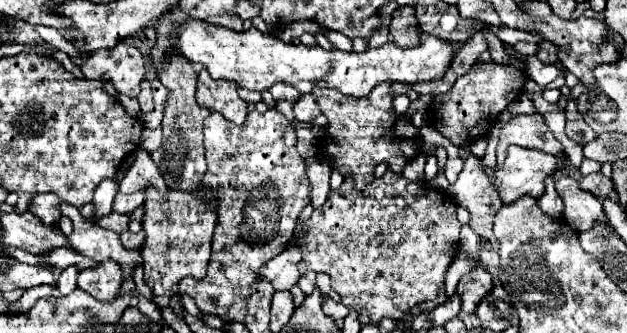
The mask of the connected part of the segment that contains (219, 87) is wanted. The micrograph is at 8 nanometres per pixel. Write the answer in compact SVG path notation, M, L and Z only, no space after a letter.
M207 70L199 72L197 102L209 110L221 112L237 126L247 118L247 102L239 98L237 84L231 80L213 80Z

